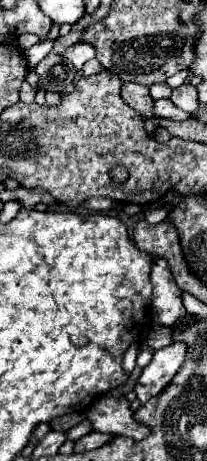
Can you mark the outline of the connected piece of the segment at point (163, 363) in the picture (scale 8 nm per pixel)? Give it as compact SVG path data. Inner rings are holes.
M182 343L168 345L154 353L154 359L142 371L142 375L134 385L134 393L142 405L148 399L156 397L170 383L170 379L174 377L174 373L180 369L184 361L184 353L186 353L186 345Z

